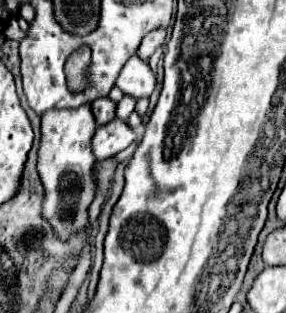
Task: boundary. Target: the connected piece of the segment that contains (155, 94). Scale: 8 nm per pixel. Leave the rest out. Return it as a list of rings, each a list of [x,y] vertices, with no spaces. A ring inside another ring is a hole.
[[[161,59],[158,63],[158,77],[157,77],[157,82],[156,82],[156,87],[154,91],[152,92],[151,96],[149,97],[149,107],[145,115],[145,120],[149,118],[151,115],[154,107],[157,104],[157,100],[159,98],[159,94],[162,89],[162,84],[163,84],[163,60]]]

